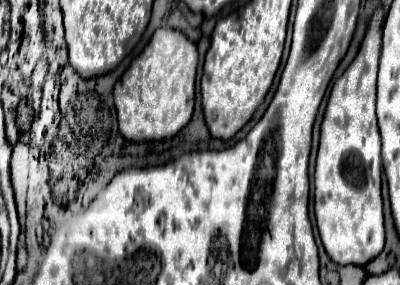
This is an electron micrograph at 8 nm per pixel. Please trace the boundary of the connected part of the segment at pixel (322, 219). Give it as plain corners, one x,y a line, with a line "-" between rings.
378,8
372,16
358,56
332,86
328,108
322,120
320,148
314,174
314,210
324,250
340,266
366,266
384,250
380,132
374,108
380,36
382,10

